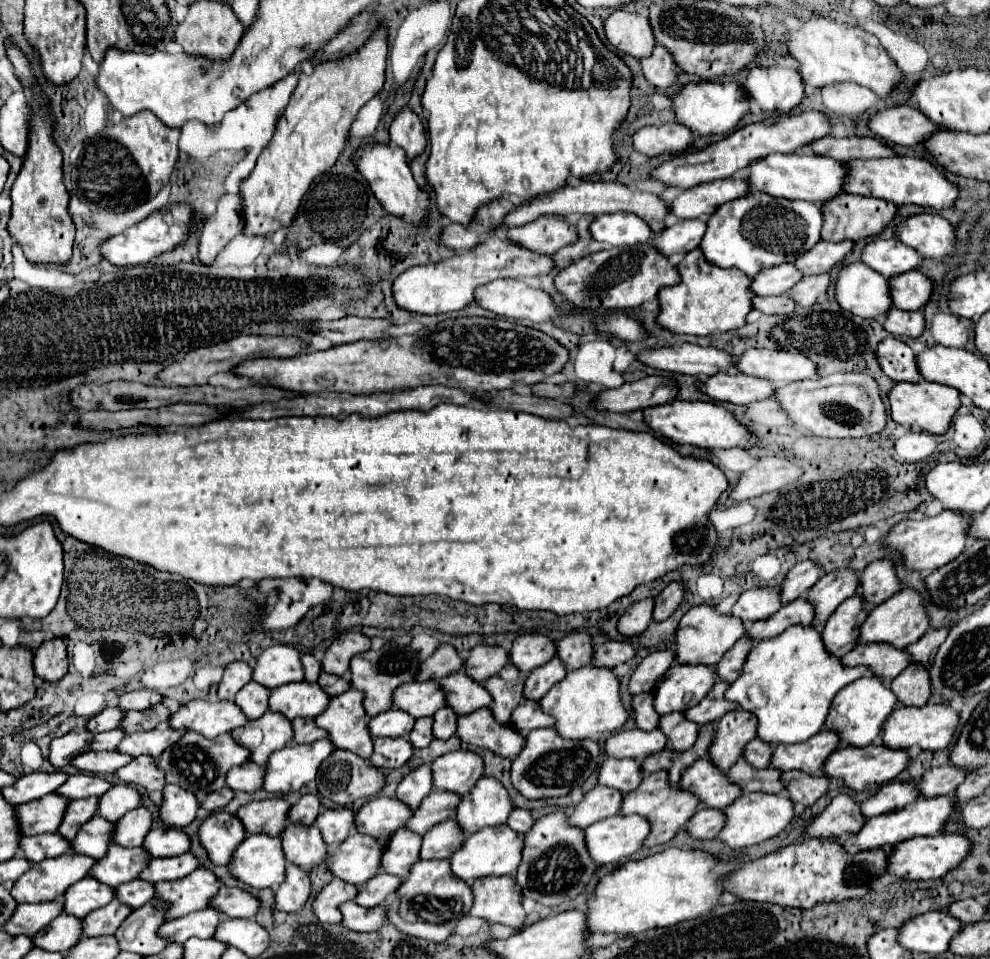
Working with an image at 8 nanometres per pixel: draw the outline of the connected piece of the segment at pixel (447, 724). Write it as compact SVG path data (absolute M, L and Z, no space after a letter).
M442 707L440 711L436 711L436 715L432 717L434 725L432 725L432 735L436 739L450 739L456 733L456 715L452 715L452 711L448 711L448 707Z

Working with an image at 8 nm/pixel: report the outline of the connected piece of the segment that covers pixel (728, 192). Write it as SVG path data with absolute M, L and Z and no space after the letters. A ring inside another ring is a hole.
M730 177L720 181L710 181L686 189L680 197L672 201L672 215L680 219L702 219L708 221L712 211L720 205L744 197L748 193L748 179L746 177Z

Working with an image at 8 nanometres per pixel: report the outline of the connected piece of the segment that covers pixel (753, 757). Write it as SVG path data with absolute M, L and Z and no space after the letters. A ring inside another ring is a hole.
M752 739L752 743L746 743L742 757L748 761L748 765L756 769L764 769L768 765L768 759L772 757L772 747L760 743L760 739Z

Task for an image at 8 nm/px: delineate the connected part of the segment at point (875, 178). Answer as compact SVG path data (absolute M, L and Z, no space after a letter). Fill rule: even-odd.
M888 157L888 159L866 159L866 161L850 161L852 167L852 183L848 183L846 193L868 195L878 199L888 199L896 205L914 203L930 209L950 209L958 199L958 187L948 181L940 169L936 169L926 159L916 157Z

